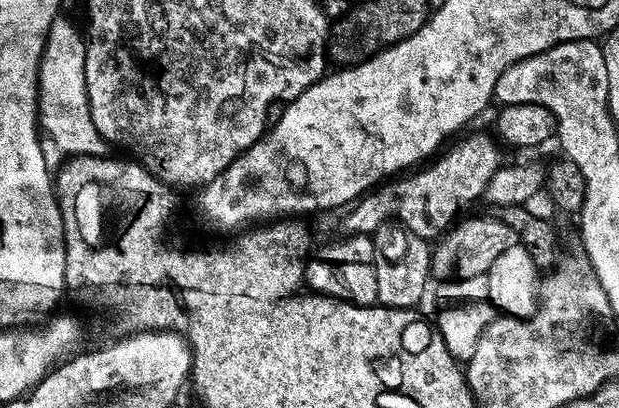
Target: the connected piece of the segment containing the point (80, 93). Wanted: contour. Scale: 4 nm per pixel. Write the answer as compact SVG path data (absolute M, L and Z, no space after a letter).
M63 17L55 18L38 62L38 121L46 166L54 169L71 155L106 155L108 144L92 125L84 81L84 35Z

